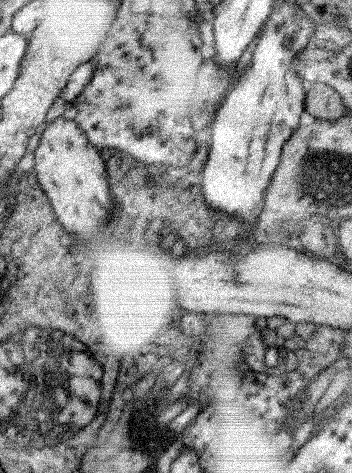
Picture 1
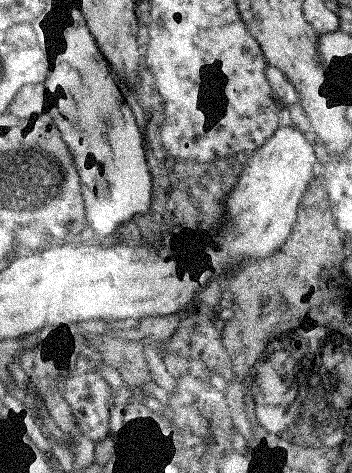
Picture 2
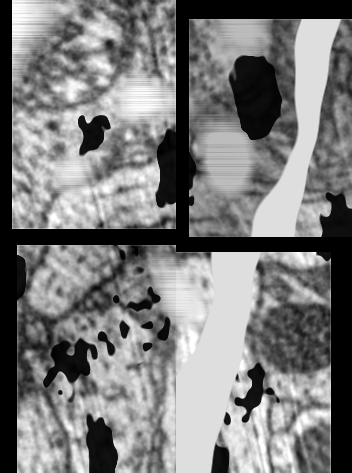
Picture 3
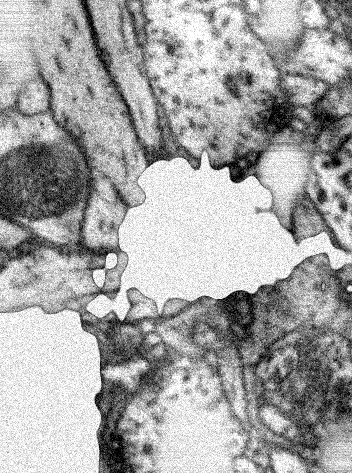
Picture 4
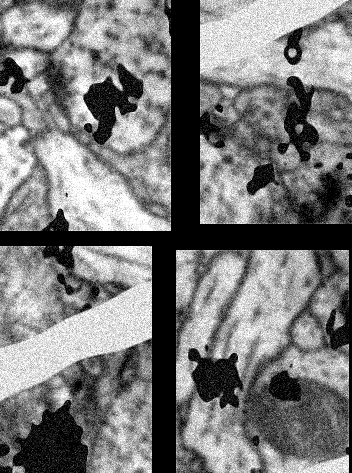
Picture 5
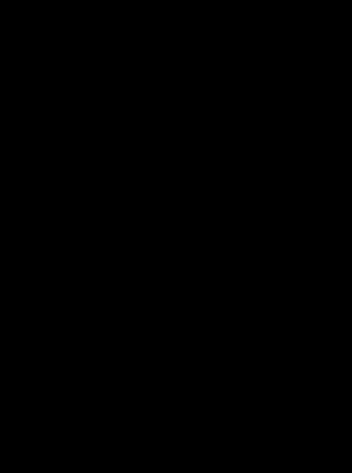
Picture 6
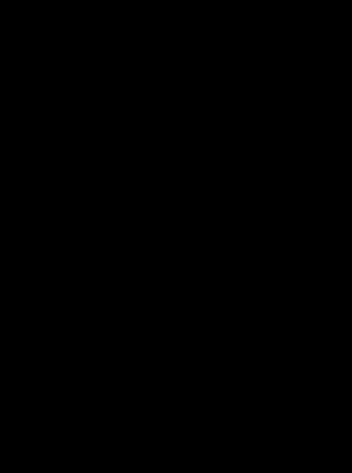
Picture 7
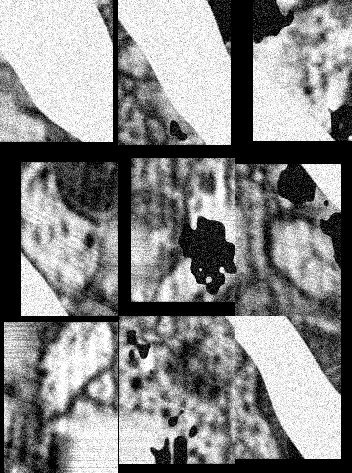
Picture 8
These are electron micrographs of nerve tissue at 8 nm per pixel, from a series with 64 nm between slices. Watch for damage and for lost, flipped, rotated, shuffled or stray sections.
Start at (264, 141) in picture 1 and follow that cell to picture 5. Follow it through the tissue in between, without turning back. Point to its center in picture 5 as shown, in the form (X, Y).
(283, 272)

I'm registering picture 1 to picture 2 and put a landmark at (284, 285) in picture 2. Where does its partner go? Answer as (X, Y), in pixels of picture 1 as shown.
(67, 285)

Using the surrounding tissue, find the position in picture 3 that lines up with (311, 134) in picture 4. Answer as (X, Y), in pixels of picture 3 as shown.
(22, 317)

